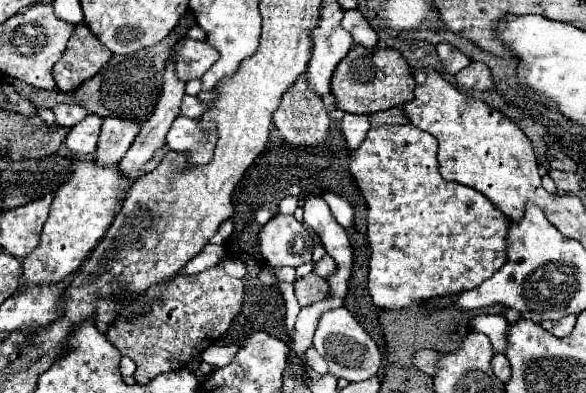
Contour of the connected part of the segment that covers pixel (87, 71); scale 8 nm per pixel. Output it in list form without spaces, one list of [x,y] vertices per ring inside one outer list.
[[[76,25],[62,59],[54,65],[54,79],[60,91],[74,91],[102,69],[112,53],[84,25]]]

